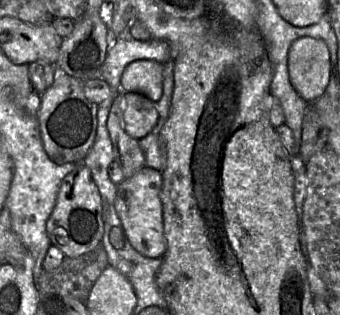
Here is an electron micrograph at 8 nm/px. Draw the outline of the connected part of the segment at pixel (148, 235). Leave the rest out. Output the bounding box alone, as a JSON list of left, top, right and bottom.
[114,166,166,258]

